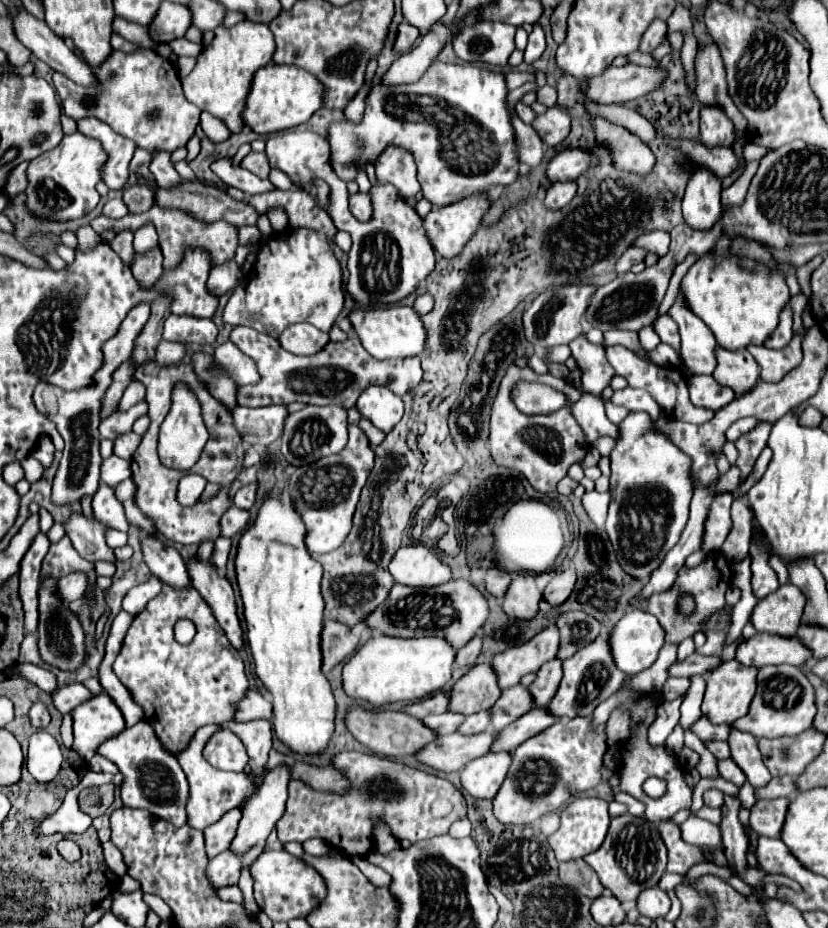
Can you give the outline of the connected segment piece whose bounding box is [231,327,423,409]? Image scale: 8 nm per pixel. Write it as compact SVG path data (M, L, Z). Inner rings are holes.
M235 327L231 331L231 341L247 353L261 373L261 383L253 387L243 387L237 391L237 403L245 407L263 407L263 405L281 405L281 403L311 403L311 405L341 405L343 409L351 409L357 397L369 385L385 385L389 391L403 397L409 389L413 389L421 377L419 357L409 359L393 359L393 361L377 361L365 353L357 335L349 335L341 343L329 341L319 353L299 357L285 351L279 341L265 333L257 333L249 327Z

